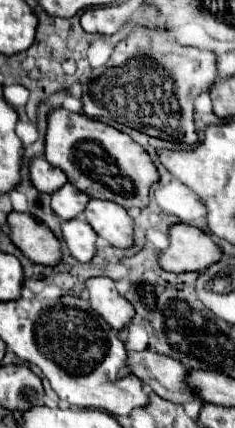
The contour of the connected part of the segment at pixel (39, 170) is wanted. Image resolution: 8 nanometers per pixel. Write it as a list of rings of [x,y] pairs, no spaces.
[[[39,156],[31,162],[29,174],[31,174],[31,182],[35,184],[35,188],[45,194],[55,194],[67,182],[65,172],[51,166],[43,156]]]

